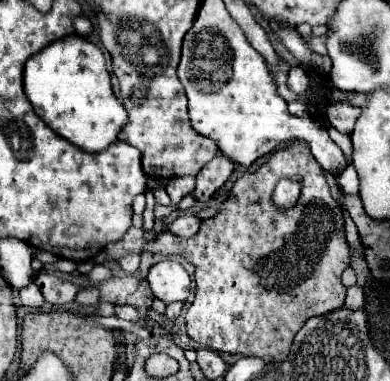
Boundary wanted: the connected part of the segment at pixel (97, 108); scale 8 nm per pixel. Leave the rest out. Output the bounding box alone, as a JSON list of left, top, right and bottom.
[24,35,128,153]

